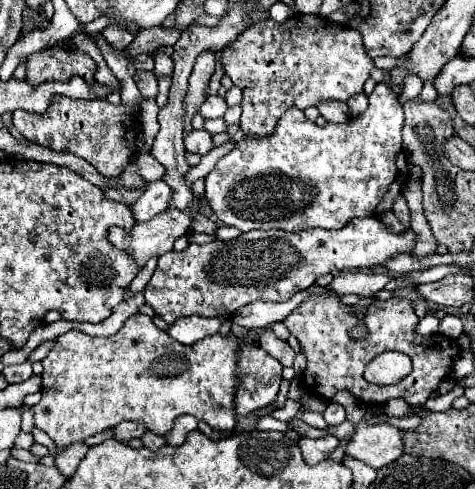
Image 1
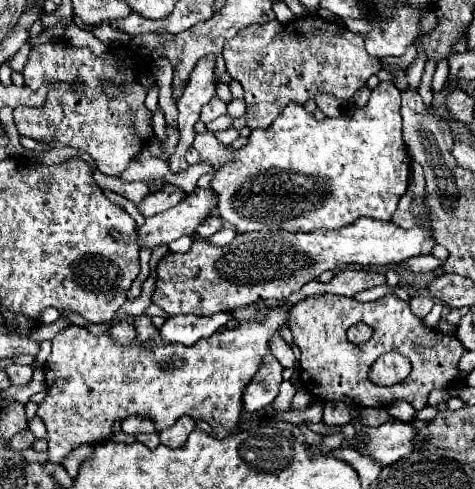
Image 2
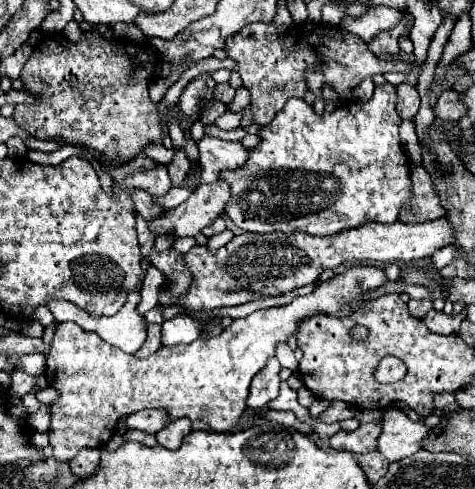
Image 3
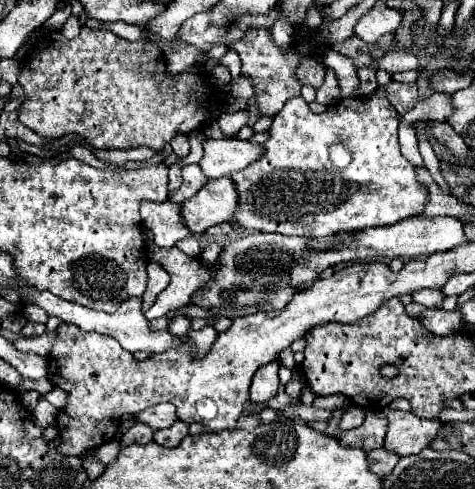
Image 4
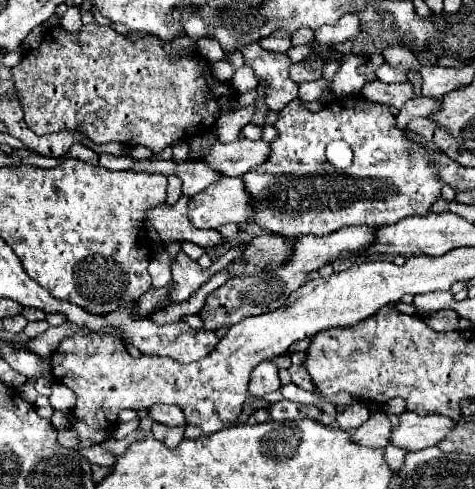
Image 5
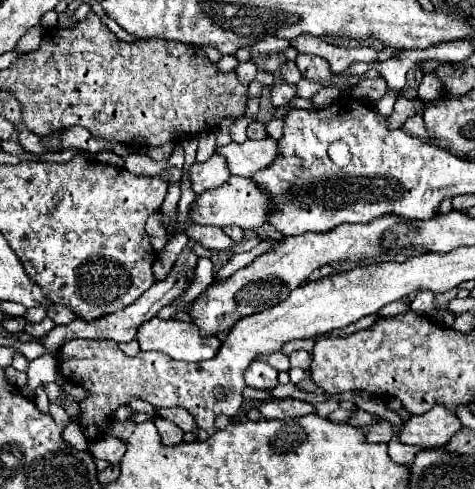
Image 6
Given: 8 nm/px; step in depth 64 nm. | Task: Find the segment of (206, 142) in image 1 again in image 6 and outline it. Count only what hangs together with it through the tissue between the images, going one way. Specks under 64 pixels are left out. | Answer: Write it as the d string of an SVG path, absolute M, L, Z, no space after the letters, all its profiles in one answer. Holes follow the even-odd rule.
M246 140L244 144L230 142L222 148L216 148L216 154L222 156L228 164L230 174L234 176L250 176L260 168L266 168L276 160L276 140Z

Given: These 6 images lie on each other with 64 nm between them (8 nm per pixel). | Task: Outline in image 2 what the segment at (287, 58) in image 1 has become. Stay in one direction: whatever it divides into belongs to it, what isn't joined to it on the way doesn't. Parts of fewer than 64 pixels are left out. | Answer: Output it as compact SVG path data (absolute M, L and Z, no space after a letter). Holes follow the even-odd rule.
M316 14L294 18L290 26L282 24L282 28L275 22L253 24L241 30L222 50L226 72L244 88L246 126L250 130L266 130L290 102L306 104L320 92L350 100L372 74L384 68L380 60L368 56L364 38L340 22L330 22ZM296 22L307 22L305 36L298 23L296 32Z

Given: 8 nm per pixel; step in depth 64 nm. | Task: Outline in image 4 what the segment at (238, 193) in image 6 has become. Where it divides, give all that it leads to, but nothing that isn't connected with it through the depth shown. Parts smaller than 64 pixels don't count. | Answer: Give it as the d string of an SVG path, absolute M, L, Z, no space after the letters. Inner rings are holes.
M230 178L210 180L182 208L182 220L190 232L206 232L208 228L228 222L236 210L236 186Z

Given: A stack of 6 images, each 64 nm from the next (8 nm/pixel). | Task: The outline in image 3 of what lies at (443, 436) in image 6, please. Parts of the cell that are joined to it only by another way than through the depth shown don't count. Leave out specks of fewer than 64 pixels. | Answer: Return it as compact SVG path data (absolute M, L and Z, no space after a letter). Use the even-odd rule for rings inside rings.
M388 408L384 412L382 432L378 436L378 452L388 462L398 462L406 456L412 456L422 448L422 440L428 436L430 428L410 420L404 412Z

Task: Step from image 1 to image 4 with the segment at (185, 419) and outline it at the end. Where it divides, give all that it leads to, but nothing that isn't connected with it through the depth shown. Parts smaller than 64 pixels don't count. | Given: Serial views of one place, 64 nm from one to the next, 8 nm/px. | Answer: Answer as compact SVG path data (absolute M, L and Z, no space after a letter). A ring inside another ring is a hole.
M176 420L168 430L156 430L154 442L166 448L176 448L186 434L188 434L188 424L182 420Z

